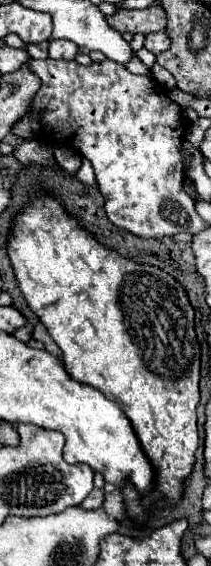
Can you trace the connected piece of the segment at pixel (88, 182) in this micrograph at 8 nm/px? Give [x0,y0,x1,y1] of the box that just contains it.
[76,158,94,186]

